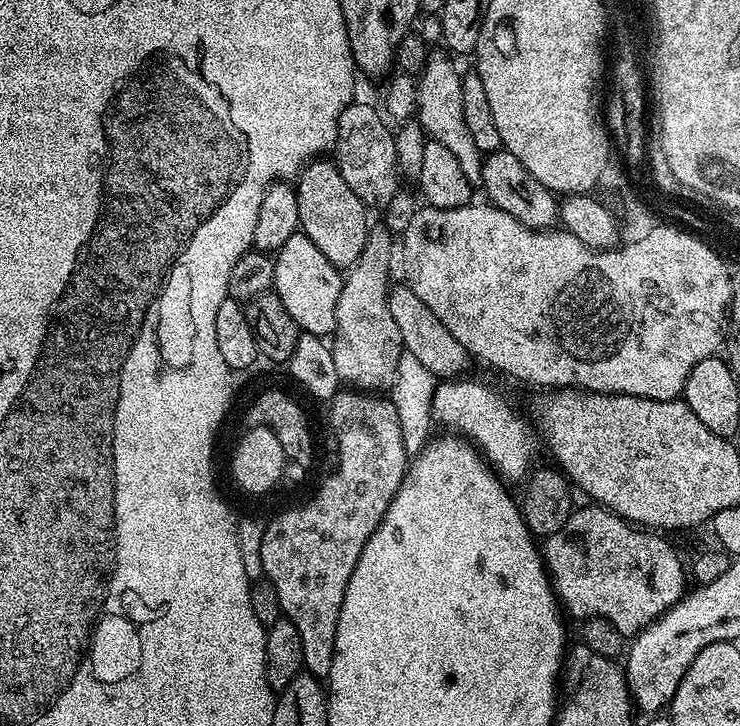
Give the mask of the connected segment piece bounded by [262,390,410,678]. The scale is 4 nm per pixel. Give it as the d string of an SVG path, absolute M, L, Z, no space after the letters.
M341 390L332 397L330 407L332 407L332 428L336 431L336 473L328 476L320 484L320 489L313 494L312 500L305 502L301 508L288 508L285 512L280 512L271 521L265 523L264 533L262 534L262 566L264 576L278 590L278 602L283 619L292 623L294 630L298 630L298 639L302 641L302 658L304 659L303 671L309 672L317 678L327 678L330 674L330 666L334 666L334 638L338 630L338 614L342 606L342 598L346 594L346 586L350 582L350 574L354 574L354 566L358 566L358 558L374 530L382 522L394 494L400 489L404 475L410 467L410 454L402 442L402 426L398 426L398 410L392 405L391 399L385 398L380 394L369 394L361 390Z

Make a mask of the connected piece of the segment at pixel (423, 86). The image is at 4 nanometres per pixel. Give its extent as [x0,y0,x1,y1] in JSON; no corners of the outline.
[416,51,484,186]

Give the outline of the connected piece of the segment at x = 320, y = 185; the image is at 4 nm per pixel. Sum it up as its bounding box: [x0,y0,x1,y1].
[294,158,370,269]

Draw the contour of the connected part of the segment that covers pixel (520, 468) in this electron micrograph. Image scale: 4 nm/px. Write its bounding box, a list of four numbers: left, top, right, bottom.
[432,378,538,482]

